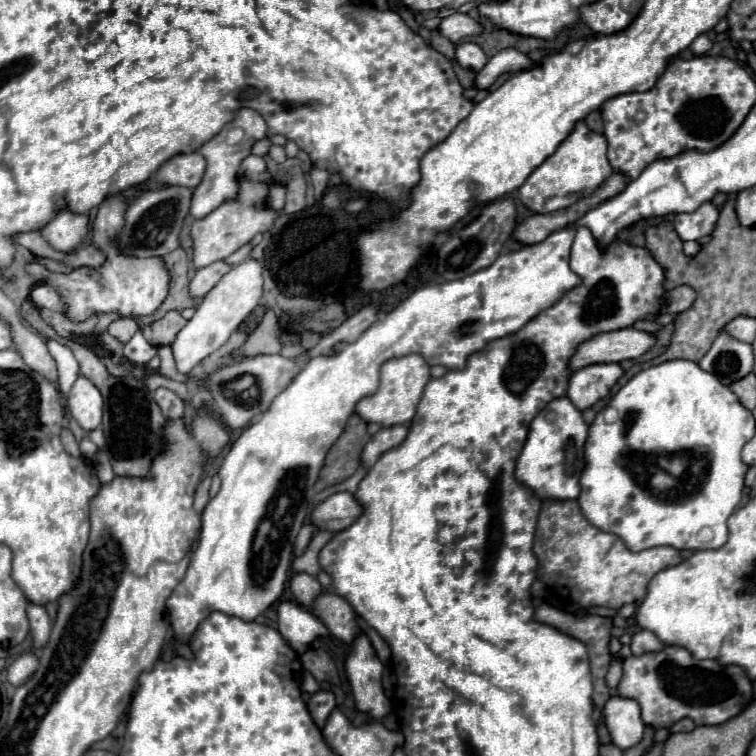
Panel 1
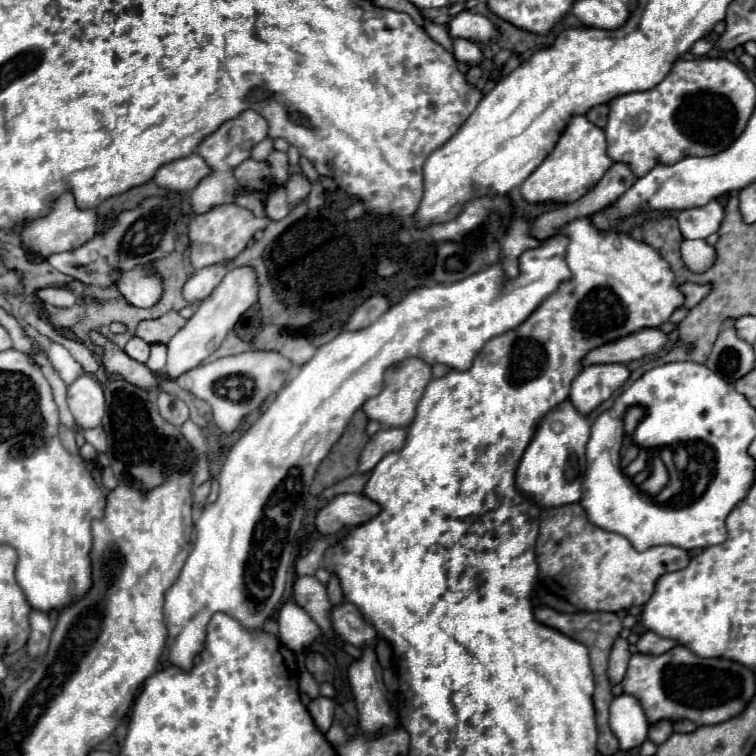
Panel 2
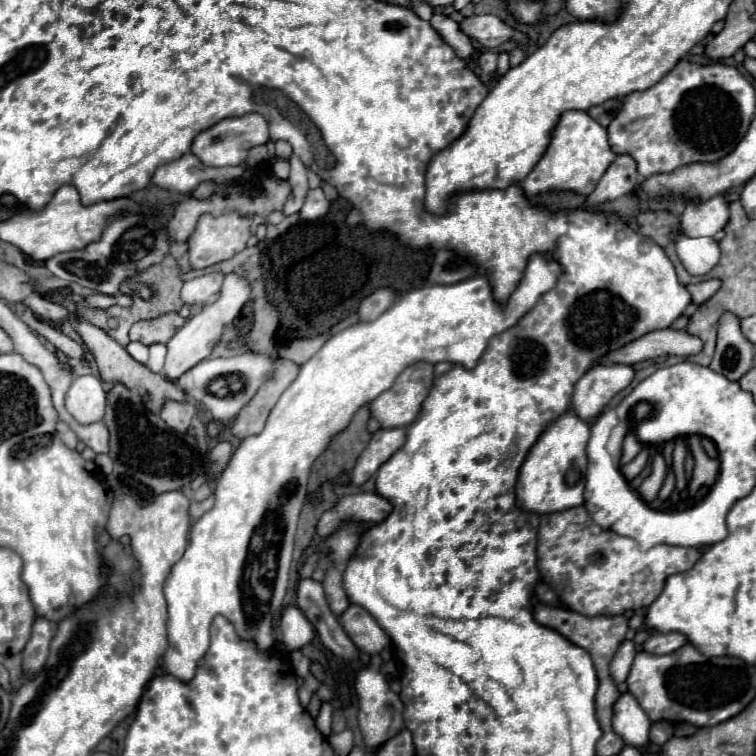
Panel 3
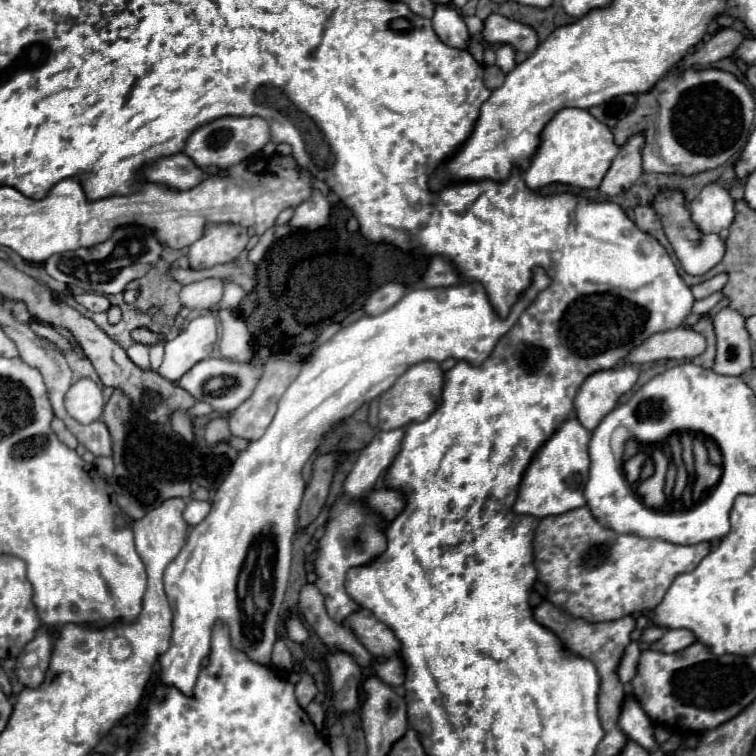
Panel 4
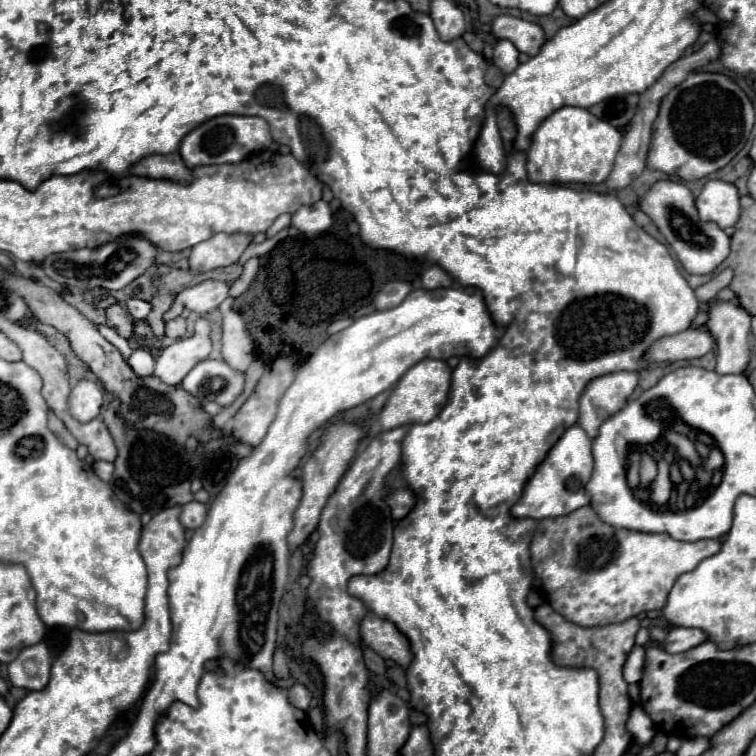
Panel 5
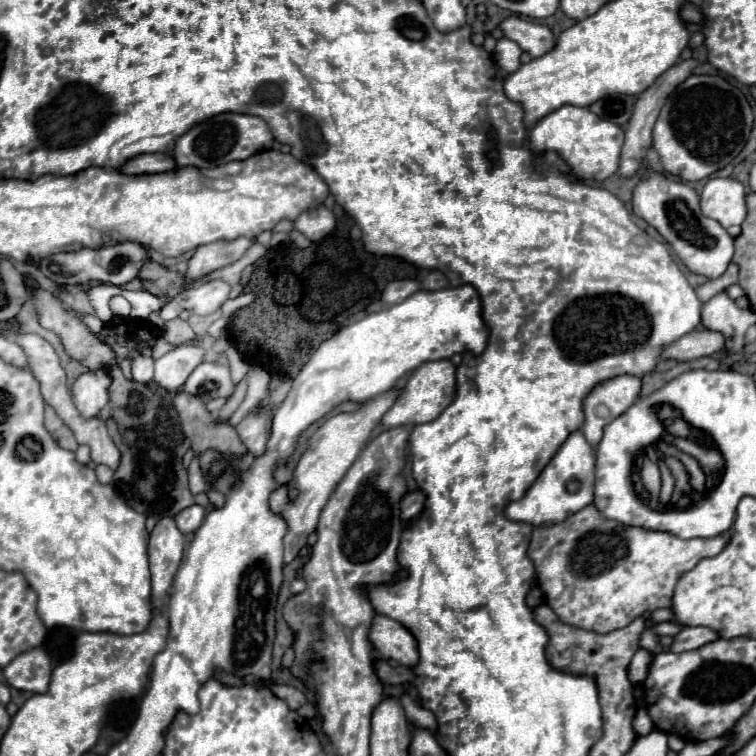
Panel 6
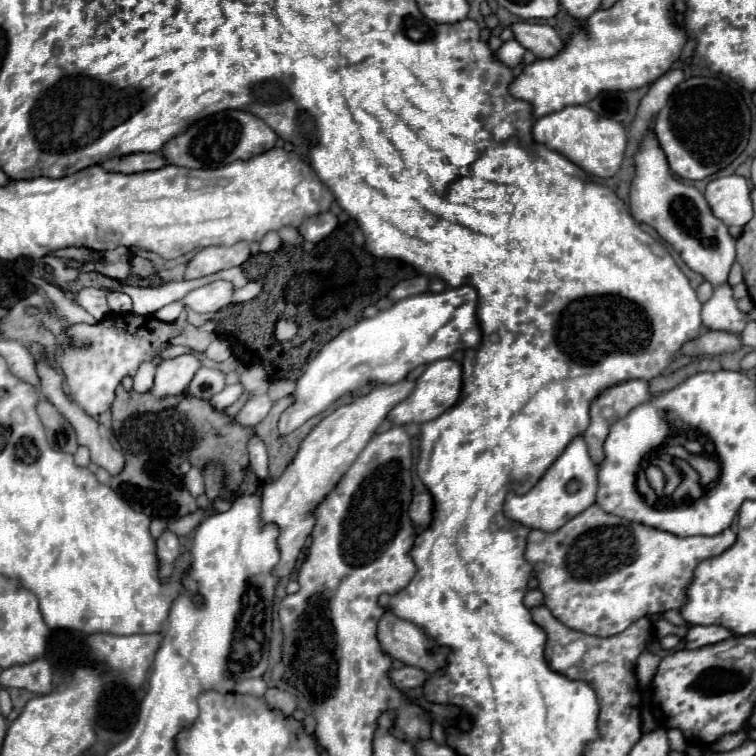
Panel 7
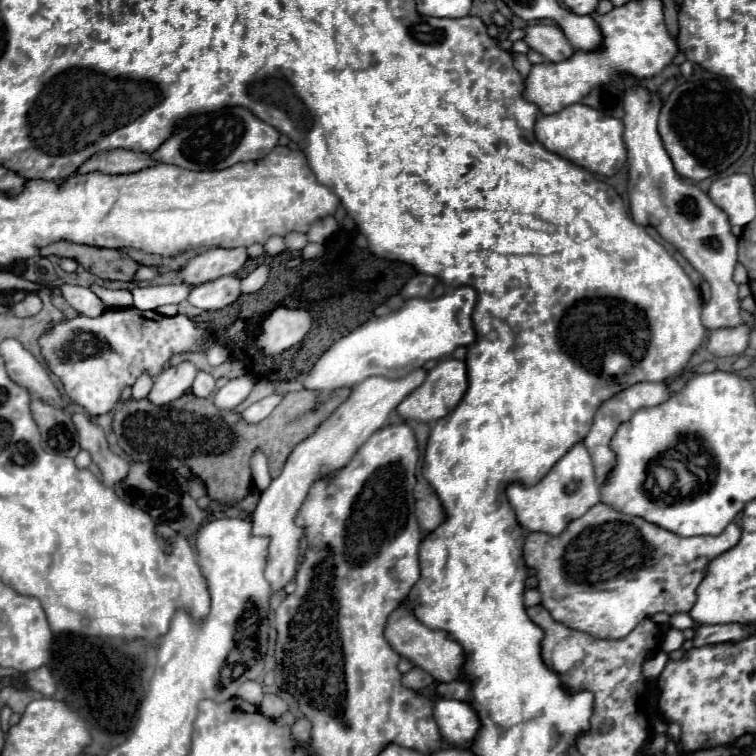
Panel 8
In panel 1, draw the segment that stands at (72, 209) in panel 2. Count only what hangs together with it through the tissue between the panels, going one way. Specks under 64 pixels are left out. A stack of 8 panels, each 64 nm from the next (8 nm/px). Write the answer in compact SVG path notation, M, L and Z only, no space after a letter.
M64 208L40 232L50 242L50 246L54 246L60 252L68 252L76 248L84 236L88 236L90 224L88 224L88 216L74 214Z

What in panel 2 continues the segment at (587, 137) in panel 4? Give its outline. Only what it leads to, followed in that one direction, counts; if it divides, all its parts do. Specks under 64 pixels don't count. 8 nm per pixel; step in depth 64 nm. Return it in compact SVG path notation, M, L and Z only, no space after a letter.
M574 116L572 122L566 126L564 134L560 136L556 148L550 156L524 180L520 186L522 198L530 204L570 204L582 198L586 192L598 184L598 180L608 172L614 162L606 154L606 138L604 132L590 124L586 116Z

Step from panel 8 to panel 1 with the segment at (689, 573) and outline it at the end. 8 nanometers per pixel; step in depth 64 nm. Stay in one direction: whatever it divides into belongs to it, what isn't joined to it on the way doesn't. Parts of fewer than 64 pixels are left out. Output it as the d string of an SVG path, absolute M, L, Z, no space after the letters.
M544 500L538 524L534 554L538 558L538 574L546 584L562 590L562 594L582 608L604 606L616 610L622 604L640 602L646 596L648 580L674 564L680 564L678 550L670 546L648 548L642 552L632 552L616 536L592 526L580 512L576 500Z

